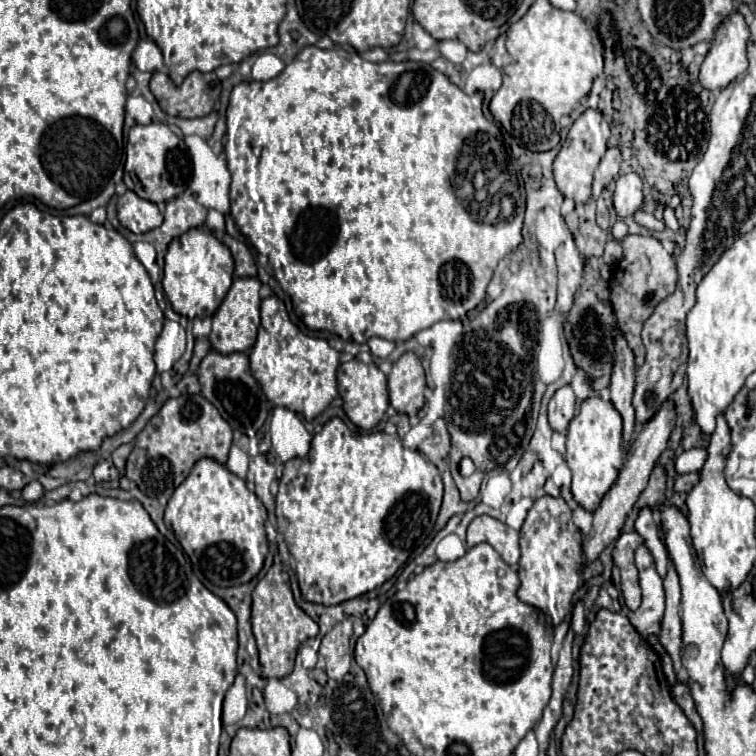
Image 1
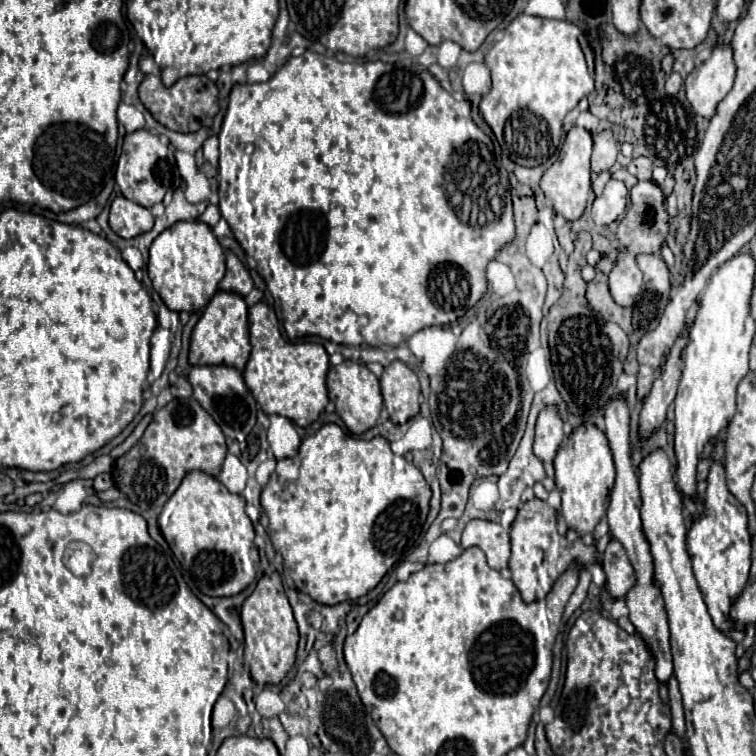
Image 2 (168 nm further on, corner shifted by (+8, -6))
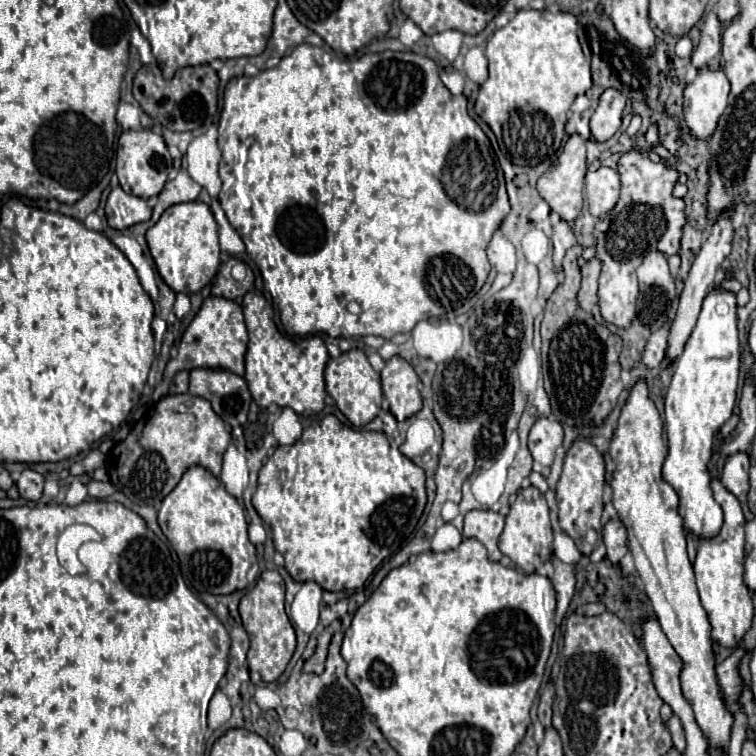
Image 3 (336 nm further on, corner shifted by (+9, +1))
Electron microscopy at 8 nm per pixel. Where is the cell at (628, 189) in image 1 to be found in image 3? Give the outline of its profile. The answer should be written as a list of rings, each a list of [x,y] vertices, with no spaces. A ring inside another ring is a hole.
[[[600,167],[598,171],[586,173],[586,197],[590,205],[590,215],[600,217],[614,209],[614,201],[620,195],[620,177],[610,167]]]

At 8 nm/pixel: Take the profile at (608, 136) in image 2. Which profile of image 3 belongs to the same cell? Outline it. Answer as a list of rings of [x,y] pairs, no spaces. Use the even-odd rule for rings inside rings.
[[[606,89],[600,95],[600,105],[590,119],[590,131],[596,141],[604,143],[614,137],[622,121],[622,109],[626,105],[626,97],[616,89]]]

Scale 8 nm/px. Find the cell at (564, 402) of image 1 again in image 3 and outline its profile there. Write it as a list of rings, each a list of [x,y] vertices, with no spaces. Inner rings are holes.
[[[540,417],[530,429],[528,447],[530,447],[534,461],[538,461],[544,467],[542,475],[550,473],[552,461],[556,457],[556,449],[562,445],[562,439],[564,439],[564,431],[556,419]]]

